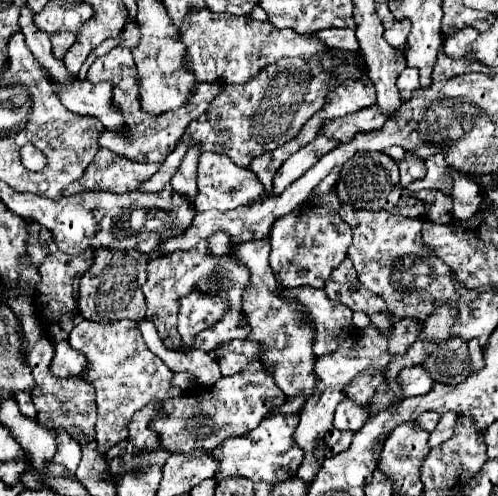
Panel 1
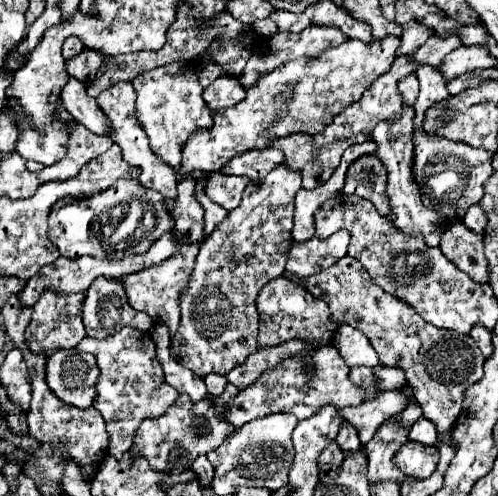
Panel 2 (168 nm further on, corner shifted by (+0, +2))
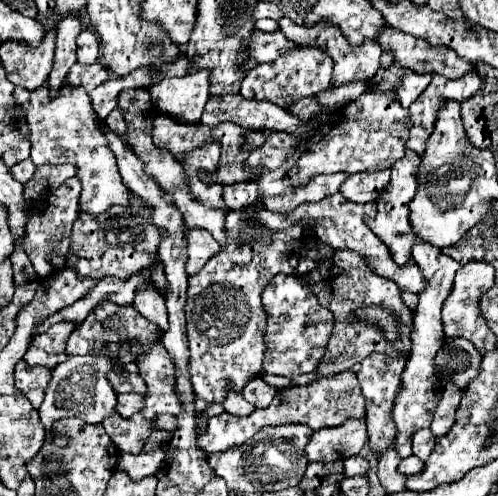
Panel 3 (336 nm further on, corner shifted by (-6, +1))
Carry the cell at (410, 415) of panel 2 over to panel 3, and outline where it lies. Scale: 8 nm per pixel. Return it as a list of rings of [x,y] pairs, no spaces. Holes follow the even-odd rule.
[[[419,240],[413,246],[413,260],[423,270],[423,276],[427,278],[427,286],[419,294],[419,306],[417,306],[415,316],[413,316],[411,356],[407,360],[407,368],[403,372],[403,388],[397,394],[395,408],[393,408],[393,418],[395,418],[395,424],[397,424],[395,444],[397,444],[397,452],[399,452],[401,458],[411,456],[411,436],[415,434],[415,430],[431,426],[435,408],[437,408],[437,404],[441,400],[443,384],[441,384],[439,376],[435,374],[435,354],[437,354],[437,350],[443,348],[441,308],[443,308],[445,298],[451,294],[455,272],[461,268],[459,262],[455,262],[453,258],[441,254],[439,248],[435,248],[435,246],[431,246],[431,244],[423,242],[423,240]]]

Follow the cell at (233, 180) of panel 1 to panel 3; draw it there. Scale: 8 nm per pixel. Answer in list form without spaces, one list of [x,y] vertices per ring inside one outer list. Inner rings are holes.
[[[239,182],[223,186],[223,200],[229,210],[241,210],[243,206],[257,200],[257,186],[255,182]]]

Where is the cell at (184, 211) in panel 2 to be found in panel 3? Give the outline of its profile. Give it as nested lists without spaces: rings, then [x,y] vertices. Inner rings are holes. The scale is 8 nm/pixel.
[[[187,230],[187,248],[189,248],[189,260],[187,260],[187,274],[197,274],[209,258],[213,258],[221,246],[207,234],[207,230]]]

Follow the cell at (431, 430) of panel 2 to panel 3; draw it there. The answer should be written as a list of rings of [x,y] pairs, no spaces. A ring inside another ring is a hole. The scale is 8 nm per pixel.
[[[429,428],[417,430],[417,432],[413,434],[413,454],[415,454],[417,458],[421,458],[423,462],[429,458],[433,446],[435,446],[435,436],[431,434]]]

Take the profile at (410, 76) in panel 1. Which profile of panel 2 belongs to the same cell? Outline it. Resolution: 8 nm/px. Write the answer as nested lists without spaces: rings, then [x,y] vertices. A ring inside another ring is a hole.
[[[409,73],[409,77],[403,77],[399,81],[399,93],[403,95],[405,103],[413,105],[413,101],[417,99],[417,93],[419,93],[419,83],[417,83],[417,75],[415,73]]]

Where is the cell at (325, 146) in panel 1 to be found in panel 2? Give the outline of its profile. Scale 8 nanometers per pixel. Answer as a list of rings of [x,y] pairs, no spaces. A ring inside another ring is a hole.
[[[277,165],[273,173],[263,179],[251,181],[243,193],[243,201],[237,209],[229,211],[227,219],[217,225],[213,235],[201,243],[199,255],[195,259],[195,269],[189,279],[189,291],[181,297],[181,323],[171,339],[173,357],[191,369],[195,375],[205,377],[207,373],[225,375],[235,365],[245,361],[249,353],[257,347],[257,327],[259,315],[255,307],[255,297],[271,279],[281,277],[287,263],[287,249],[291,243],[295,195],[301,189],[301,173]]]

